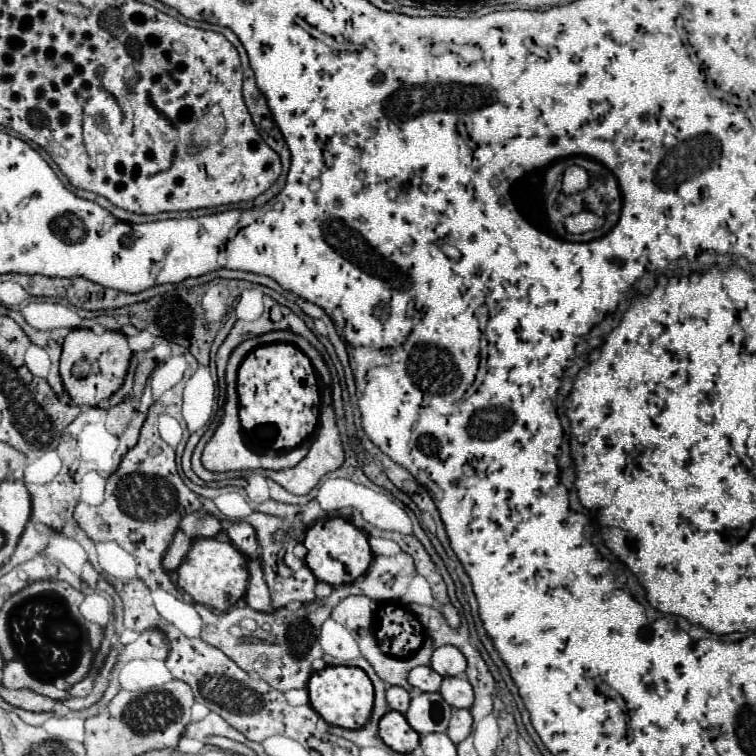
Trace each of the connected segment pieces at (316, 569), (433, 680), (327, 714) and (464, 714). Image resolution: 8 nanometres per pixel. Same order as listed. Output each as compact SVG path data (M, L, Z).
M333 517L325 523L317 521L315 525L311 525L305 533L303 543L309 549L309 553L305 557L305 563L309 565L309 569L315 573L315 577L319 581L325 581L333 587L353 583L361 575L365 575L369 563L373 561L373 553L369 549L369 543L367 543L367 537L363 535L363 531L357 529L351 521L341 519L341 517Z
M415 667L411 673L409 673L409 683L425 693L433 693L433 691L439 691L441 687L441 681L443 677L439 673L435 673L431 667Z
M327 665L315 671L309 679L309 697L313 709L331 725L345 729L359 729L371 715L373 709L373 683L367 673L359 667L333 667Z
M453 709L453 717L447 729L449 739L453 743L461 743L463 739L467 739L467 735L471 733L471 723L473 723L473 717L469 709Z

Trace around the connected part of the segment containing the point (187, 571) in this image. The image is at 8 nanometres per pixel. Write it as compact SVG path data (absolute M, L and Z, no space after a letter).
M217 537L197 539L183 563L179 565L177 577L177 585L189 597L193 597L195 603L201 603L217 611L227 611L247 591L247 557L231 541L221 541Z

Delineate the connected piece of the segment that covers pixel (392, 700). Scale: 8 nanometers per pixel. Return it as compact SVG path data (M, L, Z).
M389 687L387 689L387 703L391 709L399 711L399 713L405 713L407 707L409 707L409 693L403 689L403 687Z

